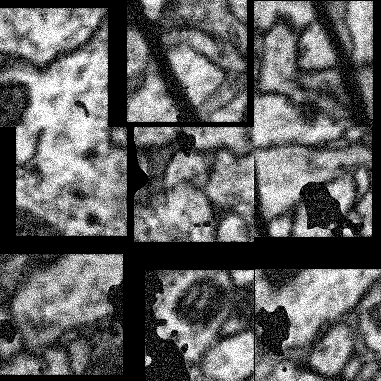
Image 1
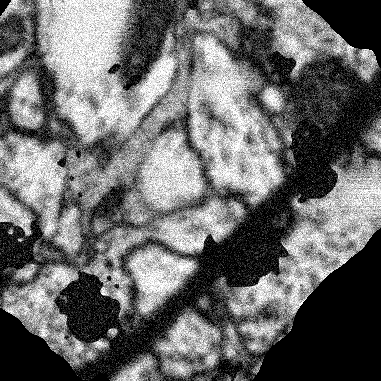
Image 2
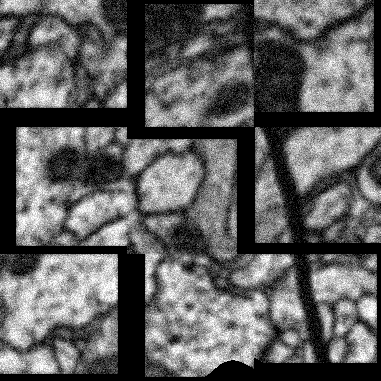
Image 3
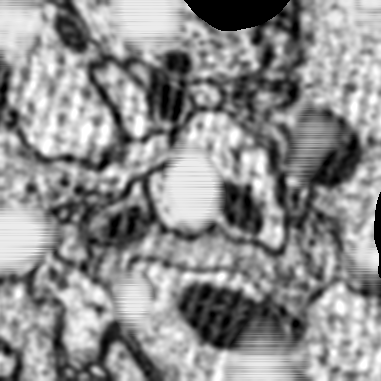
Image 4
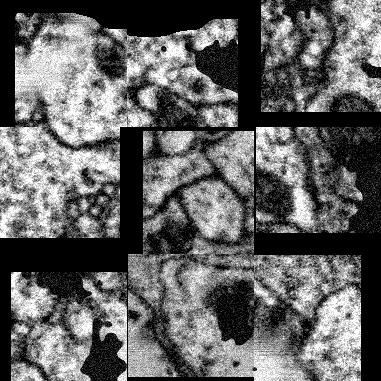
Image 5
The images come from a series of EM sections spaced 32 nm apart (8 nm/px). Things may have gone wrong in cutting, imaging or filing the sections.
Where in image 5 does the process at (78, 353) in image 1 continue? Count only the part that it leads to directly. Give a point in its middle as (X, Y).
(20, 110)

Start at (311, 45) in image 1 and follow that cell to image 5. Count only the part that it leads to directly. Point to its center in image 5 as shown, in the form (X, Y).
(216, 211)

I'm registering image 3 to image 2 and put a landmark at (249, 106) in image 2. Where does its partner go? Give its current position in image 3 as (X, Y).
(204, 66)

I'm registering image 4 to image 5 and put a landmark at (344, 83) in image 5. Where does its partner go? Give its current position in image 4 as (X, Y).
(310, 95)

